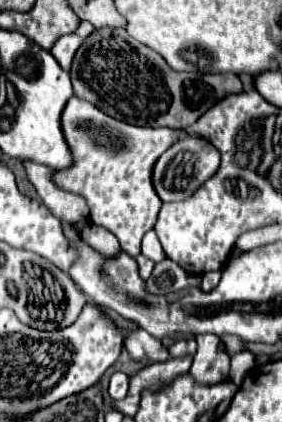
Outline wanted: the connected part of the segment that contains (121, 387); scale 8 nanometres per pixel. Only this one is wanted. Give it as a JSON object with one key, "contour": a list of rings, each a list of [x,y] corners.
{"contour":[[[114,373],[110,377],[110,387],[108,387],[108,393],[114,401],[122,401],[128,393],[128,385],[130,385],[130,377],[126,373]]]}

